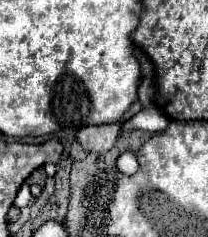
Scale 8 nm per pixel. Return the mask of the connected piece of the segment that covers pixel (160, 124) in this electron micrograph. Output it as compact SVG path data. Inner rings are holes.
M149 105L143 111L139 111L131 121L127 121L123 125L123 131L129 131L133 127L133 129L143 129L143 131L157 133L157 131L165 131L167 125L169 125L169 119L163 117L163 113L157 107Z

